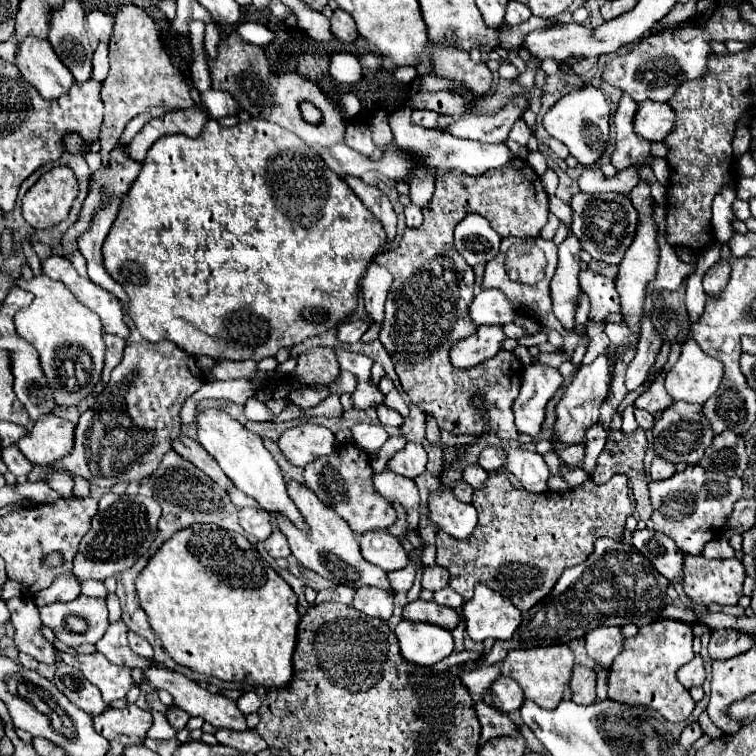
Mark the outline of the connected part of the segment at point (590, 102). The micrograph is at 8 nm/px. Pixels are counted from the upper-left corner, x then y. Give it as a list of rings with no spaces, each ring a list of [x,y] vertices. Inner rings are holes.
[[[581,87],[575,91],[569,91],[565,97],[561,97],[543,119],[543,127],[547,133],[561,143],[567,145],[569,153],[585,167],[591,167],[607,147],[609,139],[609,105],[597,87]]]

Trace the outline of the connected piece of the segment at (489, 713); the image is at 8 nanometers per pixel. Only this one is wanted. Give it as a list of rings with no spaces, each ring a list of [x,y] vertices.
[[[477,703],[475,711],[481,723],[481,743],[503,735],[519,737],[519,725],[509,715],[503,715],[503,711],[499,711],[497,707],[489,703]]]

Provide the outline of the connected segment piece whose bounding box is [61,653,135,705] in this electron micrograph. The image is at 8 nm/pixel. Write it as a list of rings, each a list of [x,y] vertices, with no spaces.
[[[61,653],[63,663],[79,669],[89,683],[93,683],[107,705],[111,705],[115,699],[123,699],[129,689],[135,685],[131,677],[131,669],[123,665],[111,663],[103,653],[91,653],[91,655],[67,655]]]

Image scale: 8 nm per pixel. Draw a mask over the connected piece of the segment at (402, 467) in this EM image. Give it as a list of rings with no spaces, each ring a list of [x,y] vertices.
[[[407,443],[401,451],[397,451],[389,459],[387,469],[407,479],[413,479],[425,471],[425,465],[427,465],[427,453],[423,451],[423,447],[417,443]]]

